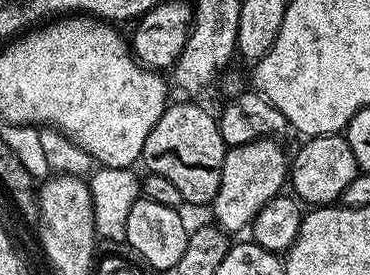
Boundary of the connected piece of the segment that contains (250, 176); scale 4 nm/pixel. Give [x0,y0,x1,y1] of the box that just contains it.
[210,138,290,233]

